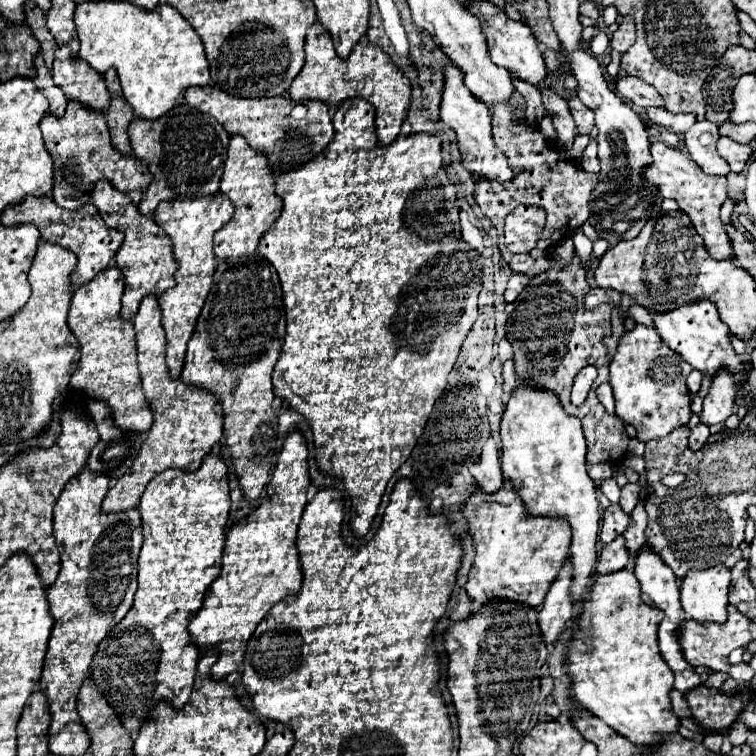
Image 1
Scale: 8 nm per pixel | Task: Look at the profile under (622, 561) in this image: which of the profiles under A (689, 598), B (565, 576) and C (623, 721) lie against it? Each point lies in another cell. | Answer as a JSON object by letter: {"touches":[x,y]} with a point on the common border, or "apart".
{"A":"apart","B":"apart","C":{"touches":[613,571]}}

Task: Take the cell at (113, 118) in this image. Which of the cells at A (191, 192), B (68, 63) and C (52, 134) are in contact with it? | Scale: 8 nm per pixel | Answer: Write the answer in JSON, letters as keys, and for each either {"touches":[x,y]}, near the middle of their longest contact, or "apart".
{"A":{"touches":[128,136]},"B":{"touches":[109,94]},"C":{"touches":[111,141]}}

